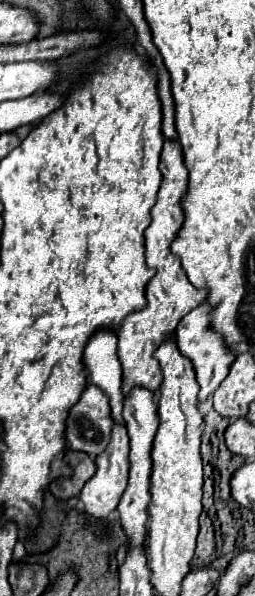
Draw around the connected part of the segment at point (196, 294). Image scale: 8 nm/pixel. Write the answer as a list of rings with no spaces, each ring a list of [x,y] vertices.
[[[165,139],[163,151],[161,151],[161,189],[157,193],[157,201],[151,209],[153,223],[145,231],[145,257],[147,265],[155,267],[157,273],[155,277],[147,283],[147,305],[135,313],[129,313],[123,319],[123,325],[119,325],[117,337],[119,337],[119,359],[123,365],[123,393],[131,389],[133,385],[147,387],[151,391],[157,391],[161,385],[161,369],[159,361],[153,357],[155,349],[161,345],[165,335],[173,333],[181,317],[185,317],[191,309],[203,303],[207,293],[203,289],[195,289],[189,281],[187,275],[183,273],[181,261],[177,255],[171,253],[171,243],[183,225],[183,211],[181,211],[181,197],[187,187],[187,167],[183,161],[183,151],[179,139]]]

